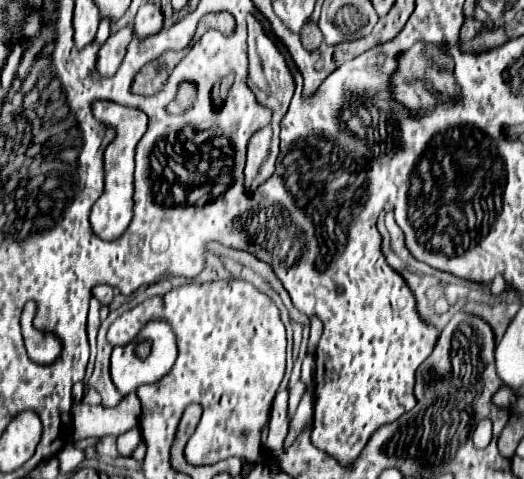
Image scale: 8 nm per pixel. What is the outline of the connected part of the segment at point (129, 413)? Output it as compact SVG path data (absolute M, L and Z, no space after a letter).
M135 393L125 395L116 407L73 405L73 441L93 437L117 437L139 425L141 401Z

